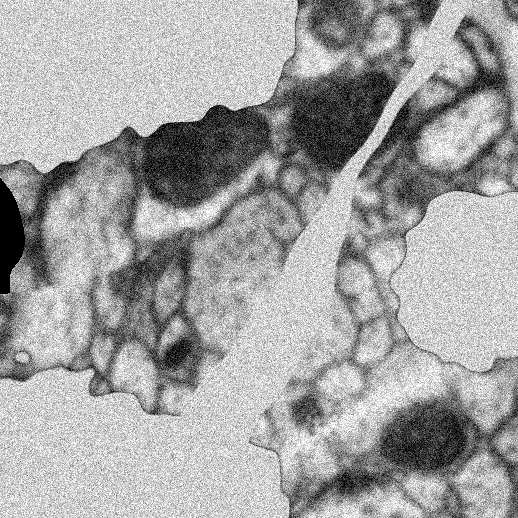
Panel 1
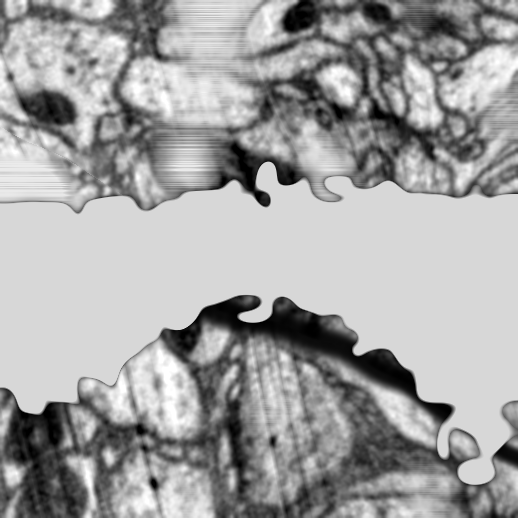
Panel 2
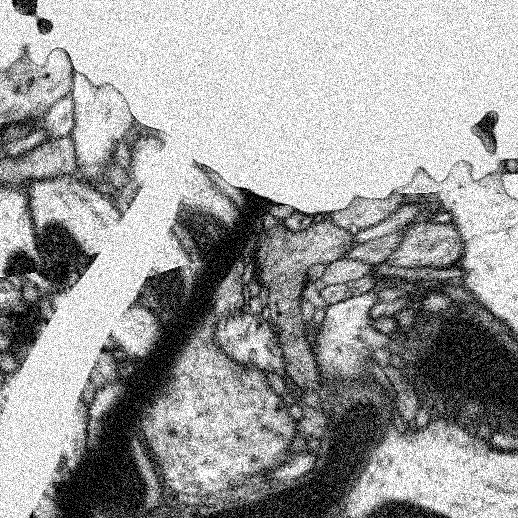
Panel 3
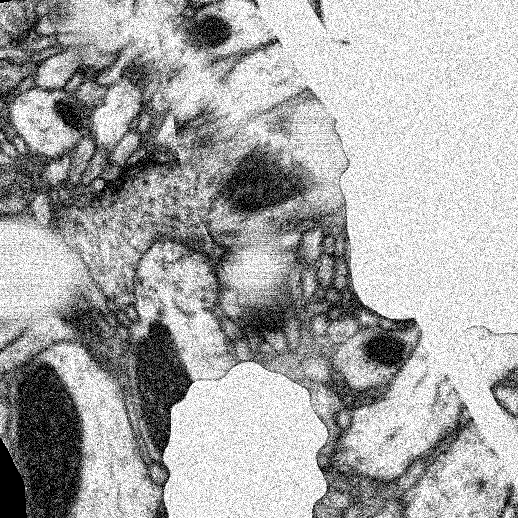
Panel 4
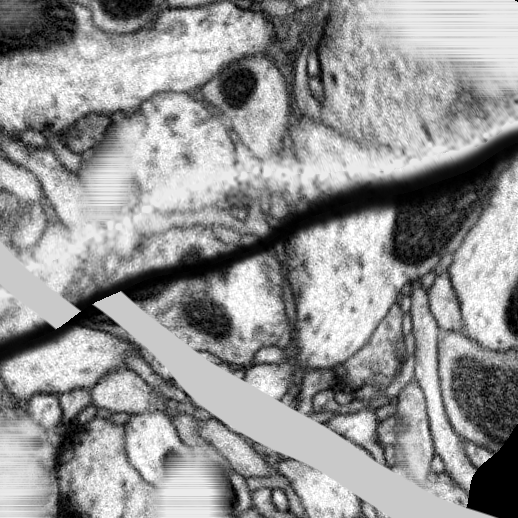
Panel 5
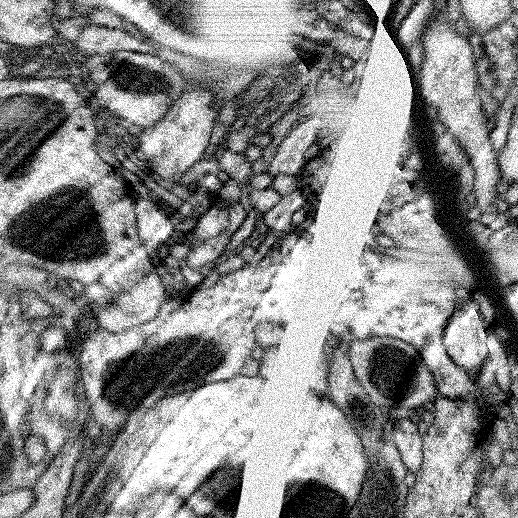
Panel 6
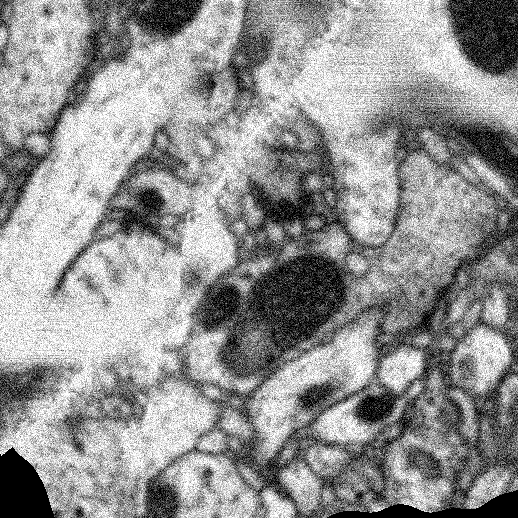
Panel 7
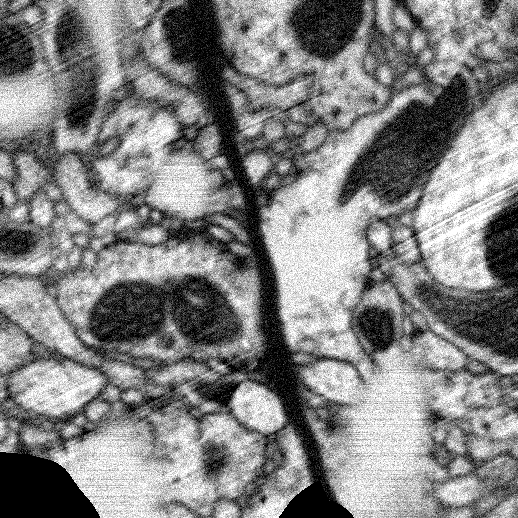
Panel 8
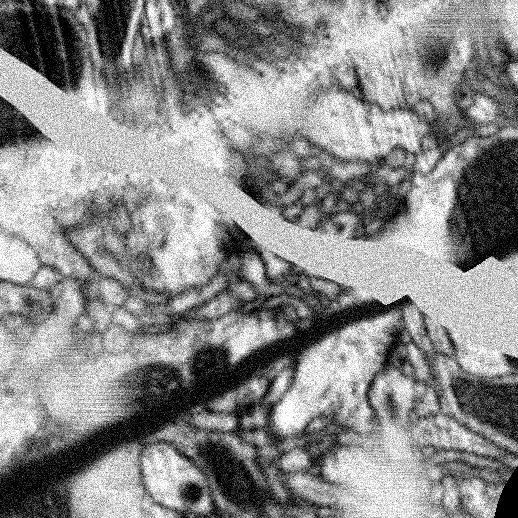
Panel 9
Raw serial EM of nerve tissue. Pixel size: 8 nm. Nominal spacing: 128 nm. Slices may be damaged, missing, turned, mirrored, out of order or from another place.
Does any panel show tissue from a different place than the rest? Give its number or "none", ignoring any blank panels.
1

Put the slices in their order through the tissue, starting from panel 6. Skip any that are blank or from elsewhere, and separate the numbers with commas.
6, 8, 9, 5, 2, 4, 7, 3

